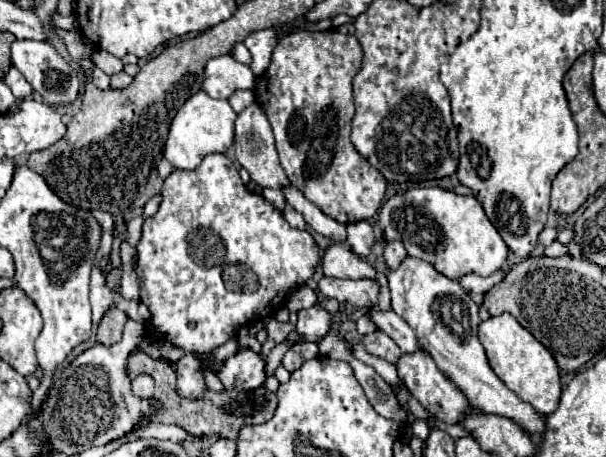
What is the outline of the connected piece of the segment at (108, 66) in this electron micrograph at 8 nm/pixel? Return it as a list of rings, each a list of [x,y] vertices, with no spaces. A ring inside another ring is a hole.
[[[93,51],[93,63],[103,71],[103,73],[107,73],[107,75],[113,75],[113,73],[119,73],[121,69],[123,69],[123,63],[121,63],[121,59],[117,59],[117,57],[113,57],[111,53],[107,53],[107,51]]]

